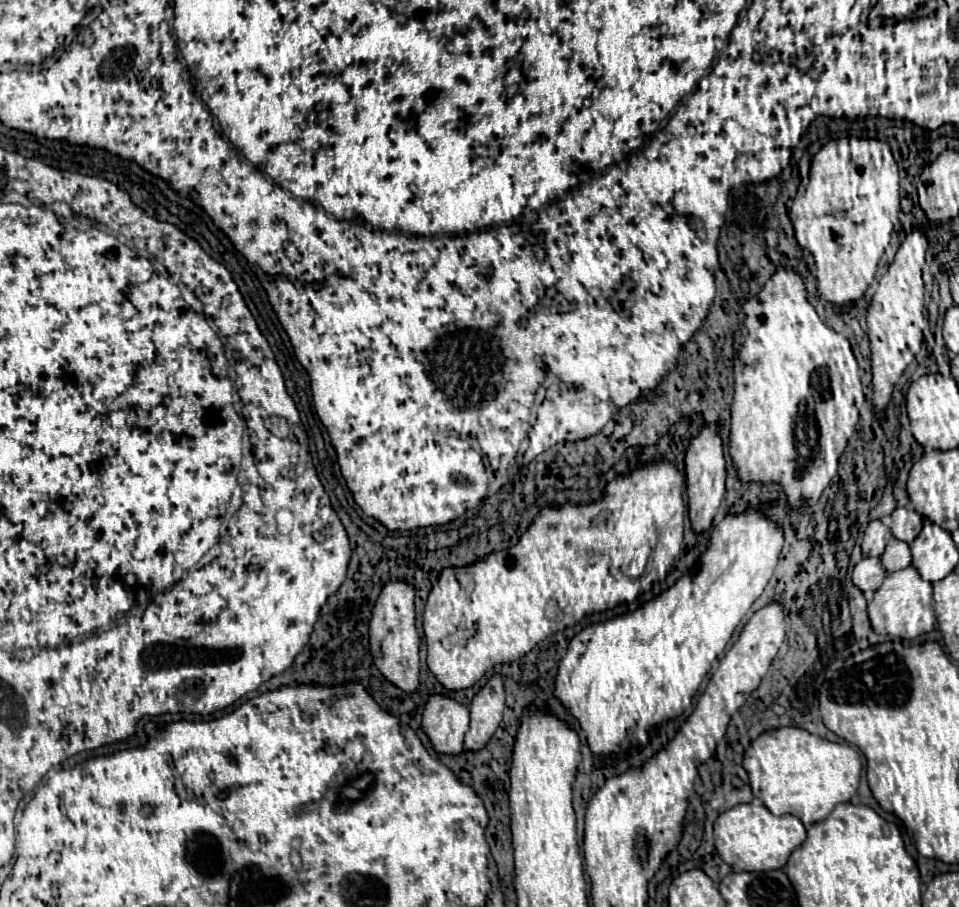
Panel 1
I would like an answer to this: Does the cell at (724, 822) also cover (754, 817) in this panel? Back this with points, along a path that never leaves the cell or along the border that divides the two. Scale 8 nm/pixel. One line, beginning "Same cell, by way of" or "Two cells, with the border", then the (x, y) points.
Same cell, by way of (731, 827)

